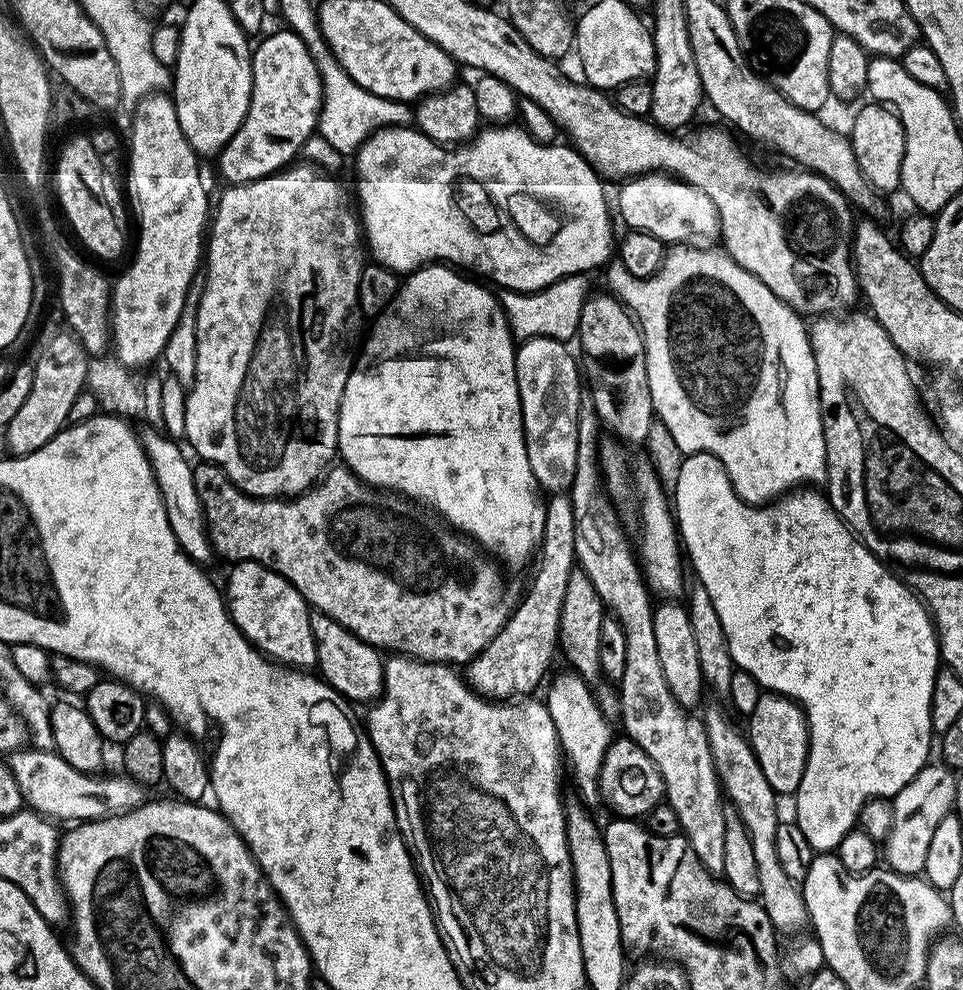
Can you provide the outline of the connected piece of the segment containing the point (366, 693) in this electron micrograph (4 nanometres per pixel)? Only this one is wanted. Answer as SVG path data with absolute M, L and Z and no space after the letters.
M319 614L313 615L312 618L312 633L316 639L316 668L318 669L319 675L323 680L330 685L336 692L340 693L344 697L345 701L353 702L352 700L357 700L358 703L367 705L369 702L375 702L384 695L384 662L385 657L381 655L377 649L372 648L366 642L362 642L362 638L358 638L354 634L350 634L350 630L346 630L346 626L338 626L338 622L334 622L334 618L329 616L321 616Z

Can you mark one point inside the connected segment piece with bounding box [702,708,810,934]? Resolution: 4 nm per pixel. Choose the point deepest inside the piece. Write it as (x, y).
(743, 784)

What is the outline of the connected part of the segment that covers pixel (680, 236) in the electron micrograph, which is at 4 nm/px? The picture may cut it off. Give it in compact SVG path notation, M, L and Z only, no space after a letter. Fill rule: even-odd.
M645 174L625 179L620 186L620 216L628 223L629 229L637 228L654 234L654 238L664 241L668 246L720 240L720 219L714 202L705 192L690 186L685 180L678 180L671 174Z

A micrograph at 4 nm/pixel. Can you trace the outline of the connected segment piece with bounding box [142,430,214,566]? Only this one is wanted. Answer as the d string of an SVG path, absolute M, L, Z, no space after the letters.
M148 430L152 432L143 433L142 443L148 461L152 463L154 478L160 487L160 494L164 498L164 509L168 515L170 526L174 530L174 538L178 546L197 564L207 565L208 559L213 559L214 553L212 543L208 541L208 529L204 523L204 512L200 509L198 502L198 490L194 490L193 465L188 464L184 457L185 449L179 448L173 437L160 430Z

